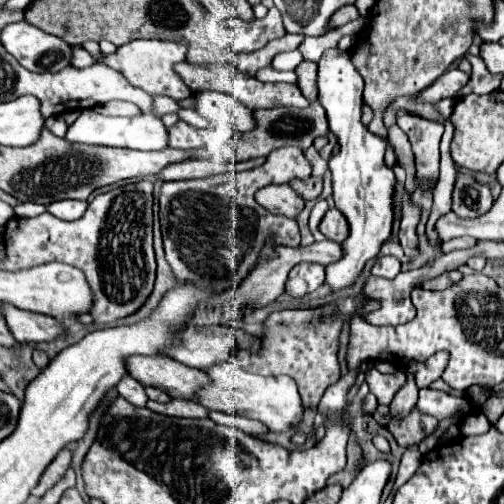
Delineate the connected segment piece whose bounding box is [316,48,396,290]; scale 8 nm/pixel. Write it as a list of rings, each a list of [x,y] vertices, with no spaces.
[[[328,48],[318,62],[316,86],[318,86],[318,100],[326,108],[330,120],[330,132],[336,136],[340,144],[338,154],[334,154],[328,162],[328,168],[332,172],[334,202],[350,224],[350,236],[342,244],[344,256],[338,262],[326,266],[326,282],[330,284],[332,290],[340,290],[356,280],[366,260],[374,258],[384,240],[390,238],[394,224],[396,178],[394,172],[384,164],[386,142],[374,136],[362,124],[364,80],[354,68],[350,52],[340,48]]]

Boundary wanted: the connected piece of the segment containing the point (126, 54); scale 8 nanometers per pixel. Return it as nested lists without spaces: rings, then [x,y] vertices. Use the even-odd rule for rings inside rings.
[[[132,40],[116,50],[116,54],[104,56],[102,62],[110,68],[122,72],[126,80],[138,88],[142,88],[148,94],[162,94],[170,96],[174,100],[190,98],[190,88],[182,82],[182,78],[174,72],[174,64],[182,62],[186,58],[186,46],[180,42],[168,42],[168,40]]]

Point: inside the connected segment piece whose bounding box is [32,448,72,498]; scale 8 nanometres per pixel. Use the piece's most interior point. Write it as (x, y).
(57, 469)

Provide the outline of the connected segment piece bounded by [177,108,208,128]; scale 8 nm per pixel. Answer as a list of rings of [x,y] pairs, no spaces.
[[[181,108],[177,113],[180,120],[183,120],[194,127],[202,127],[206,128],[208,126],[208,122],[203,119],[196,110]]]

